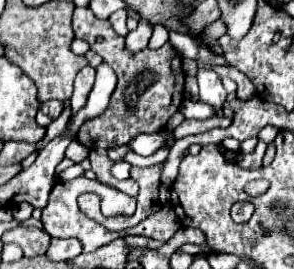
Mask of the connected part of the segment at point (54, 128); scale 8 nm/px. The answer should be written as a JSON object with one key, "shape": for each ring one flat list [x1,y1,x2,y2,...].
{"shape":[[64,108,61,115,46,128,45,137,36,144,37,150,43,149,43,147,45,147,49,141,57,137,57,135,61,135,61,133,66,130,70,116,71,108]]}

